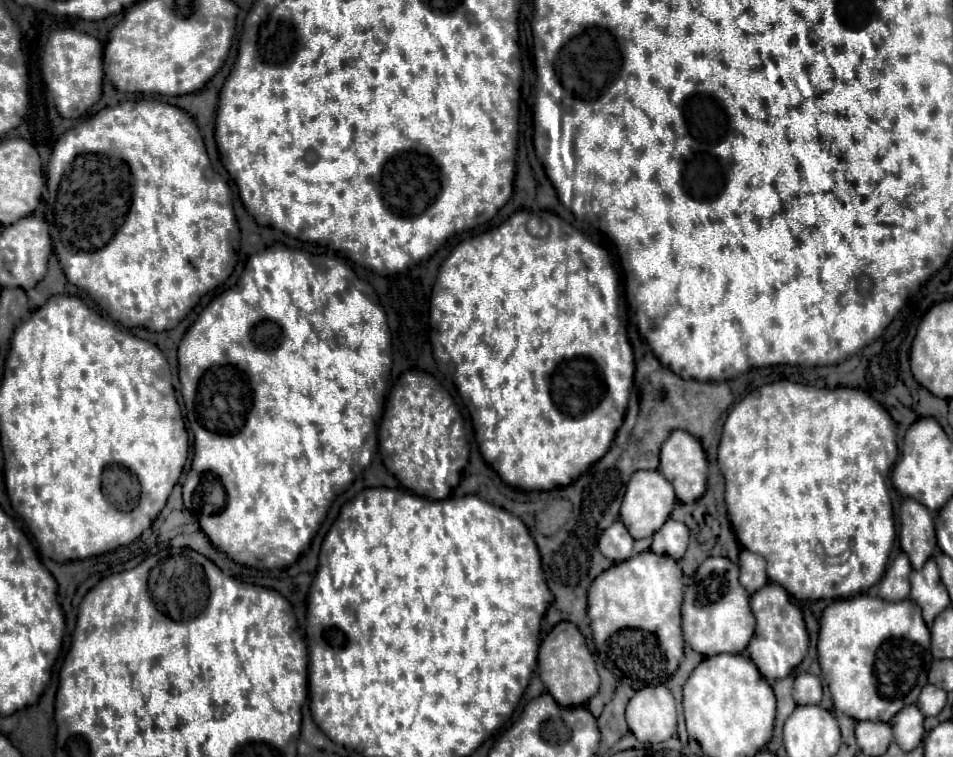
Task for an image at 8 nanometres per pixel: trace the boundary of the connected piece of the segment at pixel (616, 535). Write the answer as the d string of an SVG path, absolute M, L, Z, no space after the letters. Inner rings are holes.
M620 521L612 523L612 527L608 527L598 541L602 555L614 563L628 559L632 555L632 545L634 545L634 539L628 535L626 527Z

